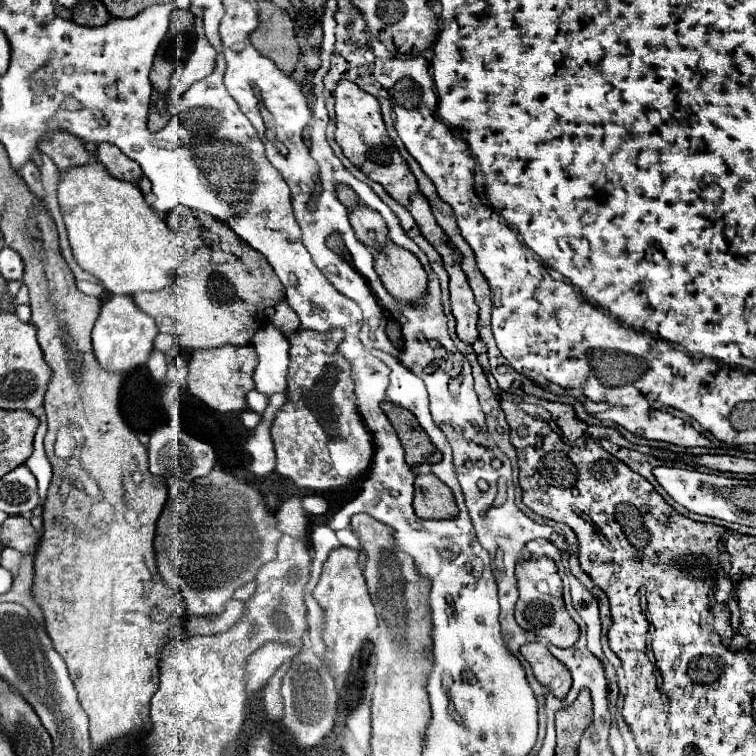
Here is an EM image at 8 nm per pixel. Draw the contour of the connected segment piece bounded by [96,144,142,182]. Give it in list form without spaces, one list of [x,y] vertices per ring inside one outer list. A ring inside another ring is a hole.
[[[100,144],[98,152],[96,152],[98,160],[106,166],[106,170],[118,178],[118,180],[126,180],[126,182],[138,182],[142,178],[142,168],[130,160],[128,156],[124,156],[118,148],[114,148],[112,144]]]

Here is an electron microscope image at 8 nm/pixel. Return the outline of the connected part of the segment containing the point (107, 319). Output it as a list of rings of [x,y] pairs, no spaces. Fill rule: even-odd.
[[[110,296],[102,304],[100,316],[92,330],[92,346],[94,346],[96,360],[108,372],[128,374],[148,362],[150,352],[154,350],[152,342],[156,334],[158,334],[156,322],[148,314],[140,312],[130,296]]]

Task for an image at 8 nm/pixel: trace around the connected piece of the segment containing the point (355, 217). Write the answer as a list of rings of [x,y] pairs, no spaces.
[[[358,206],[350,212],[350,224],[356,232],[356,238],[368,248],[384,248],[388,242],[388,228],[378,212],[366,206]]]

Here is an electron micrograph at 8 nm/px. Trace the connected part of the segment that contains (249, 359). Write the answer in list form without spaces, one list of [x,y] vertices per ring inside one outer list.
[[[222,346],[214,350],[194,350],[188,370],[188,390],[200,398],[210,408],[226,414],[246,410],[246,392],[254,388],[254,370],[256,370],[256,350],[252,346]]]

